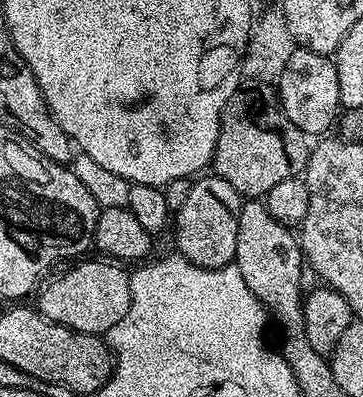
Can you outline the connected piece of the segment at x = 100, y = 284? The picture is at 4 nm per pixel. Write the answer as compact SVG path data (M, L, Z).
M106 259L98 260L102 261L83 260L78 263L83 263L83 265L68 270L63 277L56 278L42 294L39 292L37 294L37 297L39 296L38 302L36 302L38 312L50 321L54 321L57 325L75 329L77 333L105 335L112 327L116 327L116 323L120 323L120 319L124 319L124 315L130 306L130 273L127 270L122 270L125 268L121 264L111 263Z

